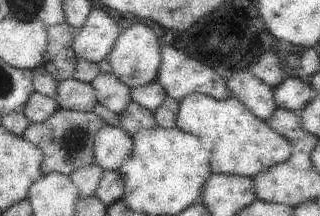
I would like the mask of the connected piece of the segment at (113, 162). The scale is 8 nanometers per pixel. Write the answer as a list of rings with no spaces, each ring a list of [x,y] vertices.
[[[105,125],[96,134],[96,164],[104,171],[117,171],[129,157],[132,137],[122,128]]]

